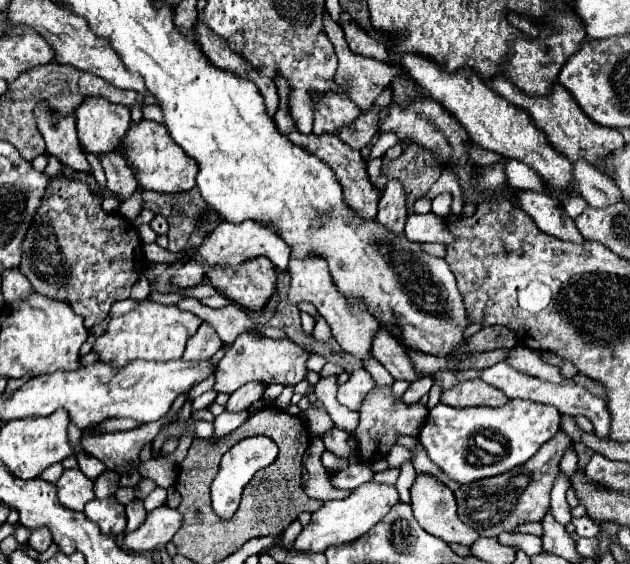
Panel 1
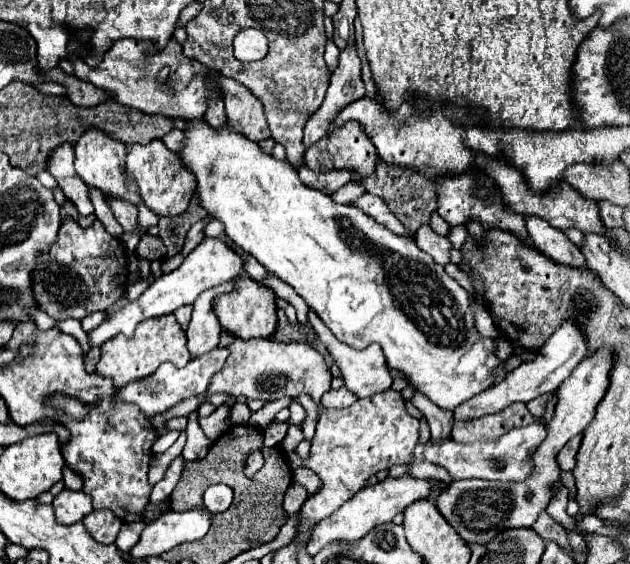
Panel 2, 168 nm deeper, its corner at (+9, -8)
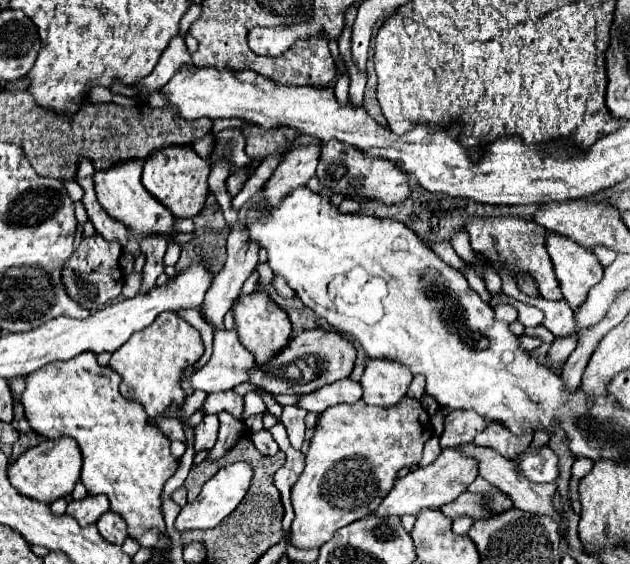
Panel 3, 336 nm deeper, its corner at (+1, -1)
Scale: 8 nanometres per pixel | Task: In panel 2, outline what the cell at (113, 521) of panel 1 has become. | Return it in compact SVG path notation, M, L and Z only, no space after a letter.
M101 509L101 511L93 511L91 515L87 515L83 519L83 525L87 527L87 531L91 533L91 537L99 543L113 543L119 529L121 529L121 521L115 517L113 511L109 509Z

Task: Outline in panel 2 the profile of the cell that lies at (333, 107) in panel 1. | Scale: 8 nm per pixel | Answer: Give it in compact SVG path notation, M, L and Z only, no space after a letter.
M345 123L343 129L335 131L333 135L325 135L319 143L311 145L311 149L305 153L305 165L315 173L345 169L349 173L357 173L359 177L367 177L367 175L375 173L377 151L375 151L371 139L367 139L367 135L363 135L363 131L357 123Z

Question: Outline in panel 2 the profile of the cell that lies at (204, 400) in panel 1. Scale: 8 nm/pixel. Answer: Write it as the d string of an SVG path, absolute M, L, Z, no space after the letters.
M169 431L167 435L161 435L157 441L155 441L155 445L153 445L153 451L157 453L157 455L161 455L161 453L165 453L175 441L177 441L177 437L179 437L179 431Z

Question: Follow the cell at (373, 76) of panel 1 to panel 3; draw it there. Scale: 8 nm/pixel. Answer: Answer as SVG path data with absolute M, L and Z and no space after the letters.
M467 216L465 222L465 230L471 236L471 248L475 252L485 254L493 264L497 262L505 262L507 266L513 268L513 274L523 274L529 272L539 290L541 296L547 300L561 300L561 290L559 290L559 282L555 282L555 272L553 272L553 264L549 260L549 254L545 250L545 238L547 238L547 230L539 228L539 224L531 224L519 216Z

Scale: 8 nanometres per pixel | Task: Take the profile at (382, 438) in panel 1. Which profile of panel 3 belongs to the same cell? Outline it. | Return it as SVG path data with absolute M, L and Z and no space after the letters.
M403 396L393 408L363 404L335 404L321 412L315 436L305 454L305 470L291 490L295 520L291 524L291 544L295 548L315 548L329 542L335 530L369 516L391 490L403 466L417 466L423 444L433 436L429 414L421 402Z

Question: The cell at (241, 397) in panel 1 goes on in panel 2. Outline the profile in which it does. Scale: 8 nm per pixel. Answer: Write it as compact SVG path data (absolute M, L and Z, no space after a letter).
M221 405L213 415L209 417L199 417L199 425L205 433L207 439L219 439L221 435L225 435L229 431L229 423L227 423L227 415L229 415L229 407Z

